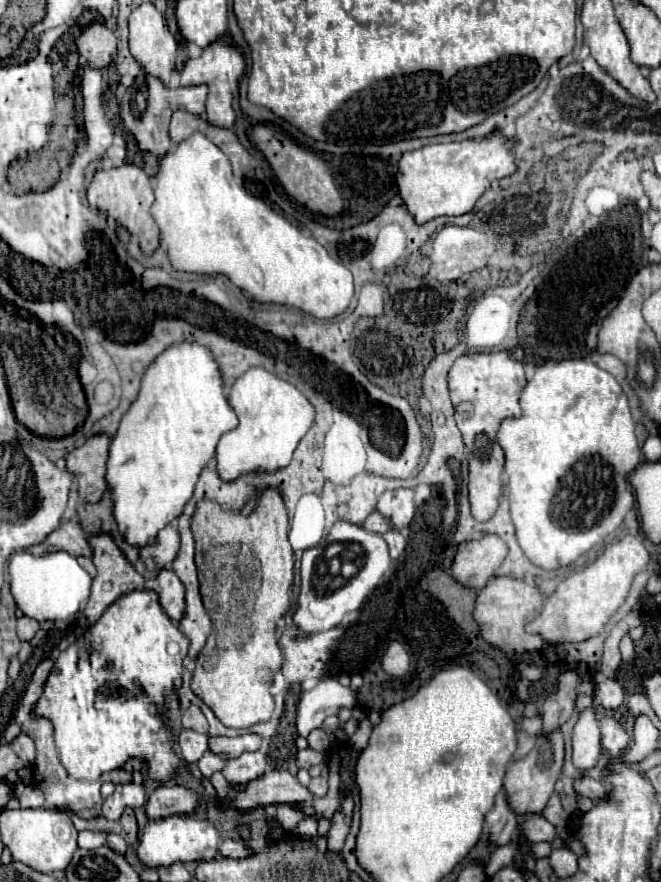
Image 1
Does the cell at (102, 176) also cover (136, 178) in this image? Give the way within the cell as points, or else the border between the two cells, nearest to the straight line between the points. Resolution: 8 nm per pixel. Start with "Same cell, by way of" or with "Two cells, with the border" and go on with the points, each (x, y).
Same cell, by way of (119, 181)

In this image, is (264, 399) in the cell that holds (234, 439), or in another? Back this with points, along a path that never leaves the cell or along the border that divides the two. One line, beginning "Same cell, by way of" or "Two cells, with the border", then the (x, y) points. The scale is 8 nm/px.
Same cell, by way of (251, 419)

